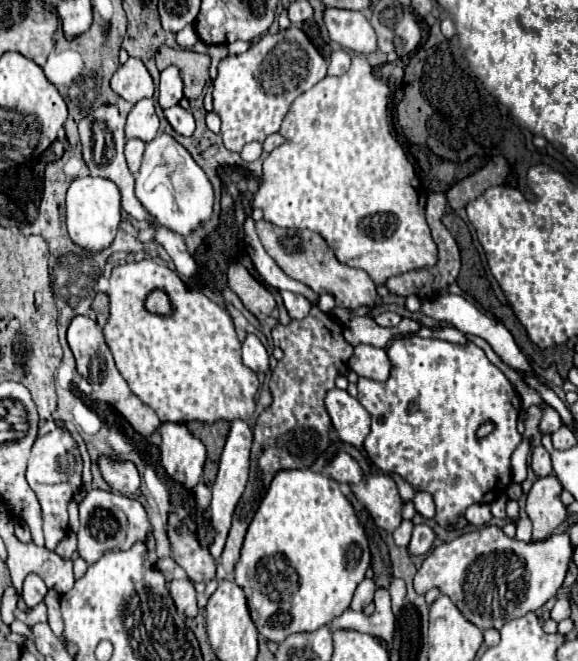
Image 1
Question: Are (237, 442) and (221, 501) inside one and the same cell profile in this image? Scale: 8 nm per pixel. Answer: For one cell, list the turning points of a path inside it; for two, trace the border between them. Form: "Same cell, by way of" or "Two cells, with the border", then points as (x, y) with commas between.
Same cell, by way of (229, 450), (226, 492)

